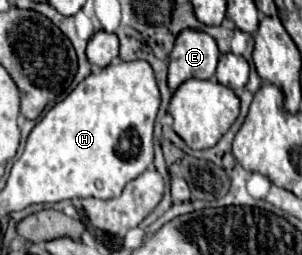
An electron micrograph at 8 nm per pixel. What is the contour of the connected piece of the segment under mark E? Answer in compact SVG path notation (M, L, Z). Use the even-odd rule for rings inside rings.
M186 28L176 38L168 66L168 86L176 90L188 78L212 80L216 72L220 50L216 40L206 32Z

